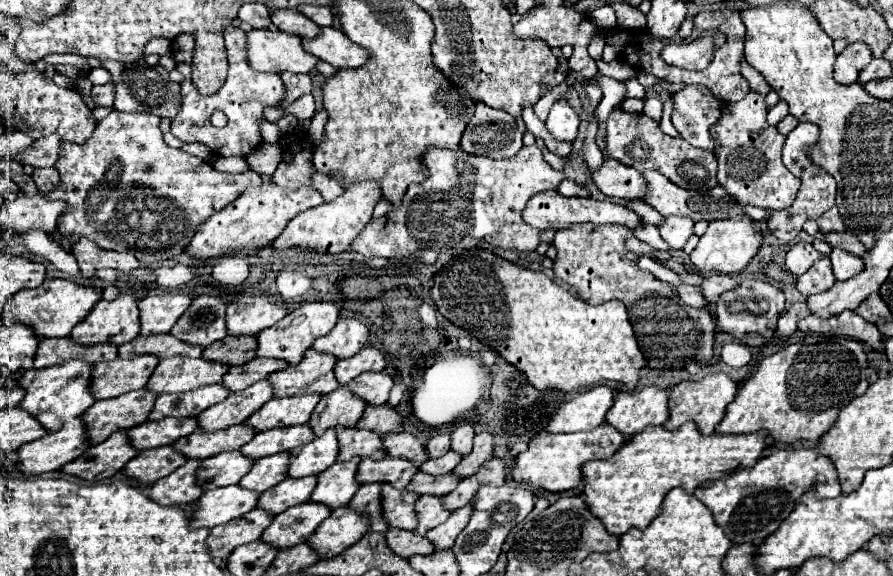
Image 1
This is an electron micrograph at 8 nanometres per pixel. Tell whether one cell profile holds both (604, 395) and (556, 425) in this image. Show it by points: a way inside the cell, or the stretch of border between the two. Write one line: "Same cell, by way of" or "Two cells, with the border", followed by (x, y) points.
Same cell, by way of (580, 412)

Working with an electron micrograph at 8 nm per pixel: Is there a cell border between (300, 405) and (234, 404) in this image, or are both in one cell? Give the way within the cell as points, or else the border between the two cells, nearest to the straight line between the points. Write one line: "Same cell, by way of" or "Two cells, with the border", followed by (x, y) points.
Two cells, with the border (244, 423), (256, 410), (262, 408), (273, 397)

